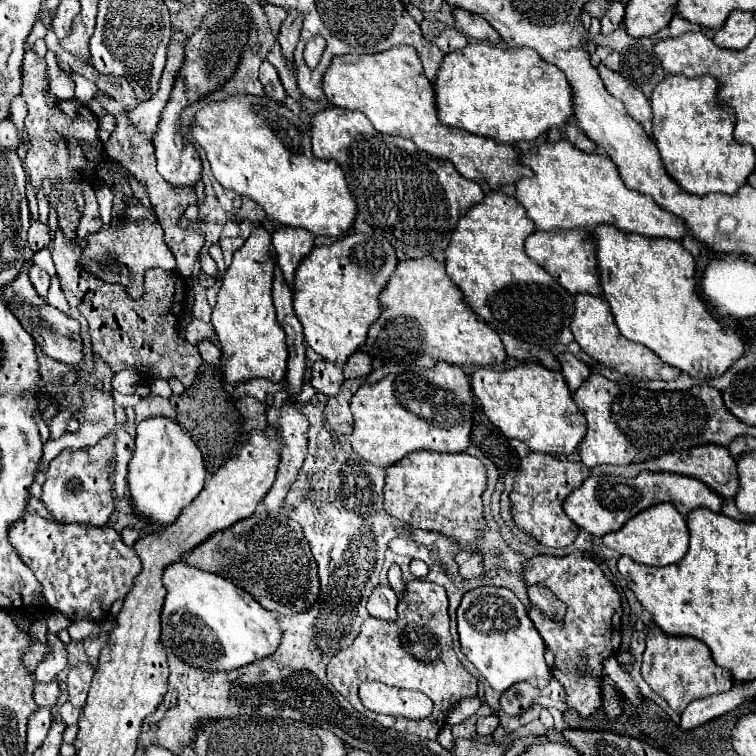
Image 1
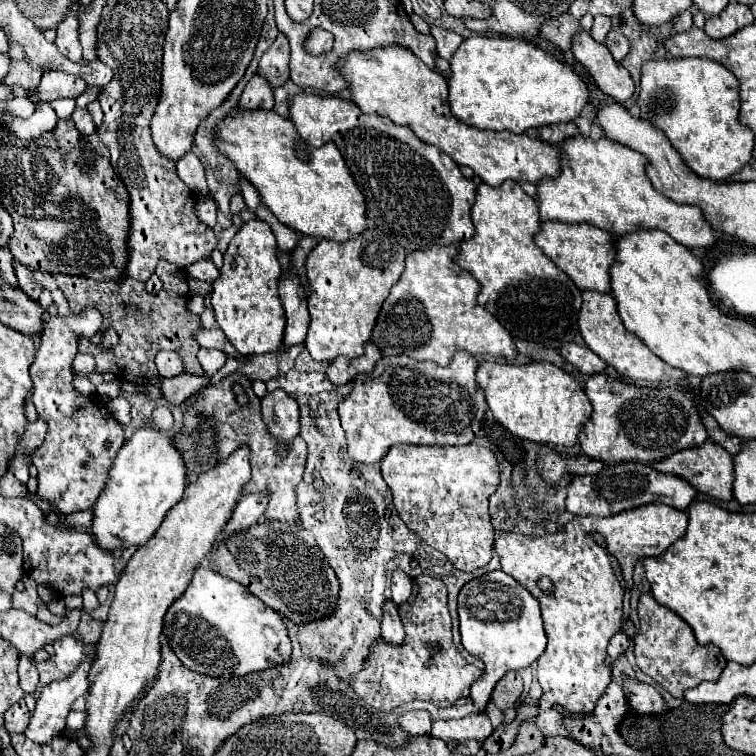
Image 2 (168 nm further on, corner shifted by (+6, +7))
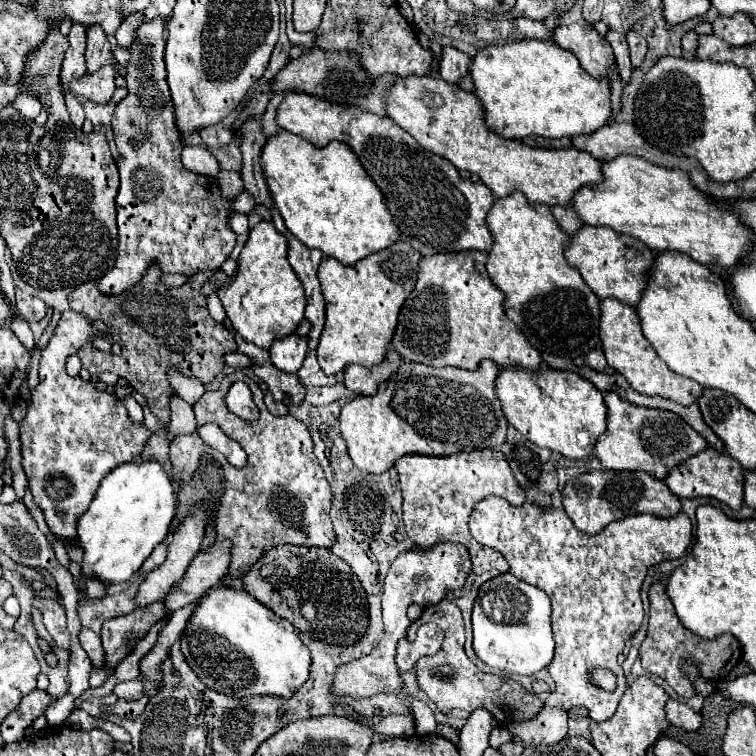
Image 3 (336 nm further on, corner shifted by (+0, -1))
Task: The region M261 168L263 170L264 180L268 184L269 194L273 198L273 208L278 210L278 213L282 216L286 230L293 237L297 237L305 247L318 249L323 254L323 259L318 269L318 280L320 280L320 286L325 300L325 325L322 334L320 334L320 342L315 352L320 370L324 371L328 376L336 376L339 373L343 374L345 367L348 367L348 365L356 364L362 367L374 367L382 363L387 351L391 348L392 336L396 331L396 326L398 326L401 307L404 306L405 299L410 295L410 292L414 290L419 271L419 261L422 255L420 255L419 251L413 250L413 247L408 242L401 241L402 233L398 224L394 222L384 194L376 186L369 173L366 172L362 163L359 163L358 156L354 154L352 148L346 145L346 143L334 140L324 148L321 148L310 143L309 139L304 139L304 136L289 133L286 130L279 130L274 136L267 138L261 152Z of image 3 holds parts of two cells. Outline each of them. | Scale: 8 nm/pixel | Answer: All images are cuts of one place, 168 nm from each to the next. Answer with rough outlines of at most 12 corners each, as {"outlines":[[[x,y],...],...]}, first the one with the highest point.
{"outlines":[[[279,130],[261,168],[289,234],[352,266],[400,242],[346,143]],[[401,240],[352,266],[323,256],[320,370],[391,348],[421,257]]]}

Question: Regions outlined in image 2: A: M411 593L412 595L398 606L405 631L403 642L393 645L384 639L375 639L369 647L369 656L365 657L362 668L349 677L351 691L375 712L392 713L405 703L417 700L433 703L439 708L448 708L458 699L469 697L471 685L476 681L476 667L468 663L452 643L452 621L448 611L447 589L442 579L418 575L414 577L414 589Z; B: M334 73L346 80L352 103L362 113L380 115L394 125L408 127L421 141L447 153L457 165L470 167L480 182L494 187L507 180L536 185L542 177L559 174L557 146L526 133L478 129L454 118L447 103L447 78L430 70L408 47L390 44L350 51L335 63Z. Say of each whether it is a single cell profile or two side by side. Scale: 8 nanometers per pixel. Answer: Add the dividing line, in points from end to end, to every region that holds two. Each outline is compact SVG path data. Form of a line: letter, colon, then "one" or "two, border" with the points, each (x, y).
A: one
B: one

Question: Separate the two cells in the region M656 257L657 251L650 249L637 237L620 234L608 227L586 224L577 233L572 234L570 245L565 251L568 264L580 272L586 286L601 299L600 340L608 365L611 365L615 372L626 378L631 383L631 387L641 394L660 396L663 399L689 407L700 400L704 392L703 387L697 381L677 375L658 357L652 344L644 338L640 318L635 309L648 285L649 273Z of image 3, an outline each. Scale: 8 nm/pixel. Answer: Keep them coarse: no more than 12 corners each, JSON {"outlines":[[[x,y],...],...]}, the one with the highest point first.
{"outlines":[[[586,224],[565,251],[599,299],[640,303],[656,257]],[[601,300],[608,365],[643,395],[686,407],[697,381],[677,375],[644,338],[635,308]]]}

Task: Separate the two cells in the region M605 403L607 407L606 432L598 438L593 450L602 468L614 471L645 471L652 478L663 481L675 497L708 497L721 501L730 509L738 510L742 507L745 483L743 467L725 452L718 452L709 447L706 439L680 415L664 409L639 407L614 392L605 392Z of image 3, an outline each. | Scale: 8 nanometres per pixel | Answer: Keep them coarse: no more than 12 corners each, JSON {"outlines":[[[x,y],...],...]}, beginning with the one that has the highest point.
{"outlines":[[[605,392],[605,470],[664,481],[706,439],[673,411]],[[706,446],[663,481],[679,498],[738,510],[745,470]]]}

